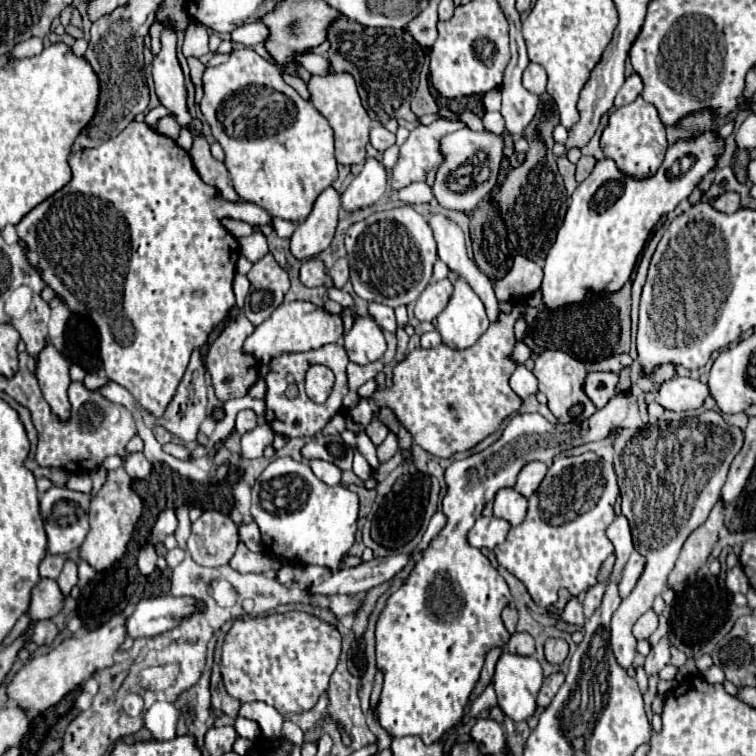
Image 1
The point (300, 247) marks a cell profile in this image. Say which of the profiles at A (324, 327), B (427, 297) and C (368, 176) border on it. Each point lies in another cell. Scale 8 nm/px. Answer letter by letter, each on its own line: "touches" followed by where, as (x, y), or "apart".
A: apart
B: apart
C: touches (340, 199)

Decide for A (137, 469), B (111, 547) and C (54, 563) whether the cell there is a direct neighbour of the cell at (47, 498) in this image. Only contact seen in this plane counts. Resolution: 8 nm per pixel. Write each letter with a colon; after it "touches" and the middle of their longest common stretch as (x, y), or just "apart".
A: apart
B: touches (89, 523)
C: touches (56, 554)

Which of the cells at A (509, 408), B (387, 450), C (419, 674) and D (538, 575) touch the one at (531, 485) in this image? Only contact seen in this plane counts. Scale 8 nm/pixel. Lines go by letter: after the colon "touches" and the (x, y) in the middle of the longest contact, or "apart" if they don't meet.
A: apart
B: apart
C: touches (527, 464)
D: touches (540, 483)

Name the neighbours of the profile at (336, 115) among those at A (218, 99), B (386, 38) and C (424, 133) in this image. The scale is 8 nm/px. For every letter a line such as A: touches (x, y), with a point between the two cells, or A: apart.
A: touches (330, 126)
B: touches (357, 89)
C: apart

